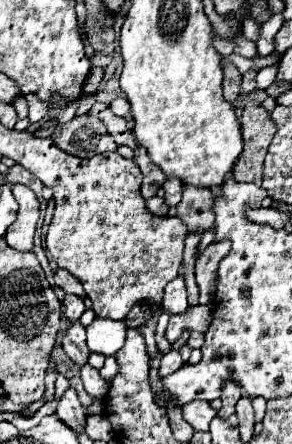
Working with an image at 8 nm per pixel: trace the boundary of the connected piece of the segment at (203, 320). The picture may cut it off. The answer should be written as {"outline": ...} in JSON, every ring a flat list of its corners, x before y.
{"outline":[[193,305,187,307,187,311,171,315,165,337,175,343,183,331,199,331,205,334,213,319,213,308,211,305]]}

